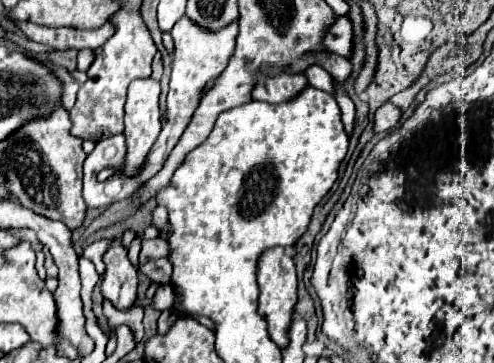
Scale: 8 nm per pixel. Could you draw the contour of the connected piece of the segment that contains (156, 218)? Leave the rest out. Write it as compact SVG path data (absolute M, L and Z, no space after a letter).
M158 205L152 214L152 226L156 227L159 231L168 223L168 211L162 206Z

